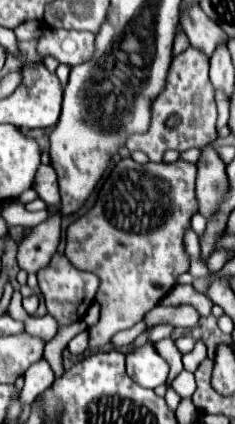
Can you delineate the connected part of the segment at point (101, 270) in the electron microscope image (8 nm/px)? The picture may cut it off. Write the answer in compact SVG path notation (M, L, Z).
M124 158L120 160L114 170L104 178L104 182L100 184L100 190L98 190L98 200L94 204L92 210L88 210L86 216L78 218L76 222L72 222L66 230L66 258L78 268L78 270L84 270L84 272L92 272L100 278L100 288L96 292L96 300L100 302L102 306L102 312L100 312L100 322L90 328L90 350L98 350L102 346L106 346L110 342L110 338L120 332L120 330L128 330L132 328L136 322L140 322L144 318L146 312L150 312L154 306L158 306L158 302L174 288L176 280L180 274L188 272L190 268L190 256L186 254L184 250L184 234L190 230L190 220L192 216L198 212L198 200L196 200L196 194L194 194L194 182L196 182L196 164L192 162L186 162L186 160L176 160L172 164L166 164L166 162L148 162L148 164L138 164L134 162L132 158Z

